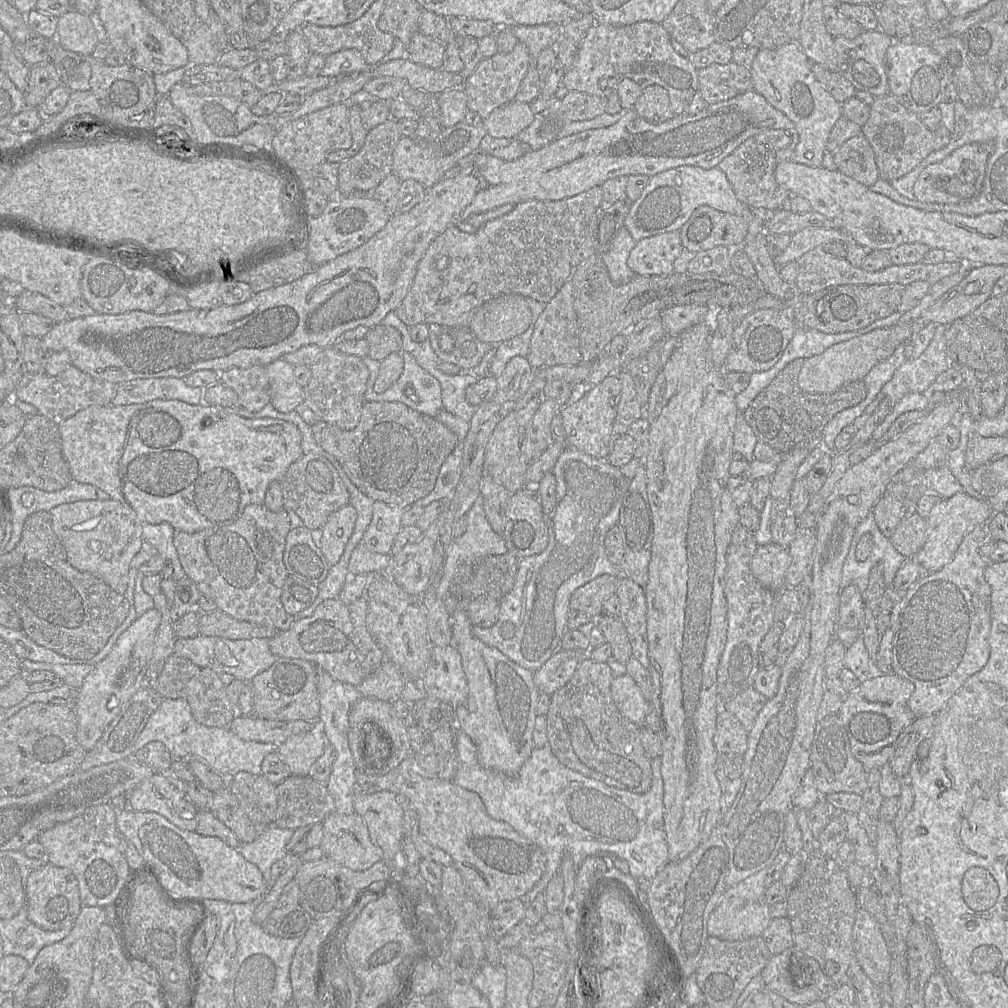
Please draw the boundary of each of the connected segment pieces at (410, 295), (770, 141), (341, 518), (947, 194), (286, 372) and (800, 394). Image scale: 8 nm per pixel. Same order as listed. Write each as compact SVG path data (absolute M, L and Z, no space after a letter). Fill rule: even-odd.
M595 186L561 200L529 200L518 203L509 213L486 222L474 233L462 232L456 224L450 225L431 242L419 261L413 283L394 310L395 314L408 327L425 323L468 328L474 312L500 295L519 294L548 303L572 277L575 269L571 265L572 256L587 234L592 214L603 205L602 187ZM438 255L445 255L450 259L449 265L443 270L435 267Z
M795 129L769 130L745 140L717 167L726 175L740 202L755 212L772 213L781 209L790 197L789 191L776 182L775 168L779 162L790 160L797 143L798 134Z
M347 504L333 512L322 527L321 551L330 567L338 563L353 534L357 520L356 509Z
M966 144L941 162L928 165L921 171L913 186L915 199L940 204L958 204L972 200L981 191L990 151L988 144Z
M283 359L268 364L266 367L270 385L271 403L280 412L293 411L304 402L304 390L294 376L294 367Z
M804 359L788 363L741 413L752 429L757 441L786 454L814 434L821 434L827 423L844 409L858 405L867 394L863 380L845 384L833 393L808 393L798 386L798 375Z

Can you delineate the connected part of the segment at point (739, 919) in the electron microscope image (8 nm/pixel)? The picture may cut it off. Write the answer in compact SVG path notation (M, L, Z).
M763 869L726 889L717 906L709 915L707 923L709 936L721 940L740 941L762 935L772 920L765 898L766 876L767 869Z

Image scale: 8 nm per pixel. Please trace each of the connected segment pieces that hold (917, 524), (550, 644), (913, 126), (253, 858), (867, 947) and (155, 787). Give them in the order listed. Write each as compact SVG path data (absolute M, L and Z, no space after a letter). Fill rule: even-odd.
M908 513L889 538L892 546L904 557L912 558L925 544L926 520L917 513Z
M569 446L558 457L552 474L556 479L556 503L553 510L545 516L549 537L547 547L540 554L519 559L514 585L500 601L496 624L490 628L473 626L476 638L532 672L537 671L553 654L561 650L573 592L603 574L622 577L620 568L606 557L604 540L609 529L617 525L620 508L631 479L606 459L591 457Z
M891 94L876 97L870 106L870 116L861 126L861 132L874 152L881 179L891 182L904 176L934 151L933 132L921 122L918 115L906 109Z
M268 825L264 830L259 831L253 842L241 844L237 848L247 861L258 867L266 882L267 891L273 886L275 880L271 875L271 867L273 863L289 858L286 845L293 834L292 829L281 829L276 825Z
M862 908L856 912L852 942L857 960L866 975L876 985L887 985L892 955L878 922Z
M154 774L128 795L128 808L136 812L155 812L176 827L195 832L197 807L188 799L187 783L168 774Z

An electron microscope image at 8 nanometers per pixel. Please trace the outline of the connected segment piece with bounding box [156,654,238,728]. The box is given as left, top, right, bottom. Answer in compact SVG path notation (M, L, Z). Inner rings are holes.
M172 654L166 661L156 683L156 691L164 699L186 699L193 718L207 727L227 728L238 715L227 694L227 687L219 674L209 668L202 668L188 659Z

